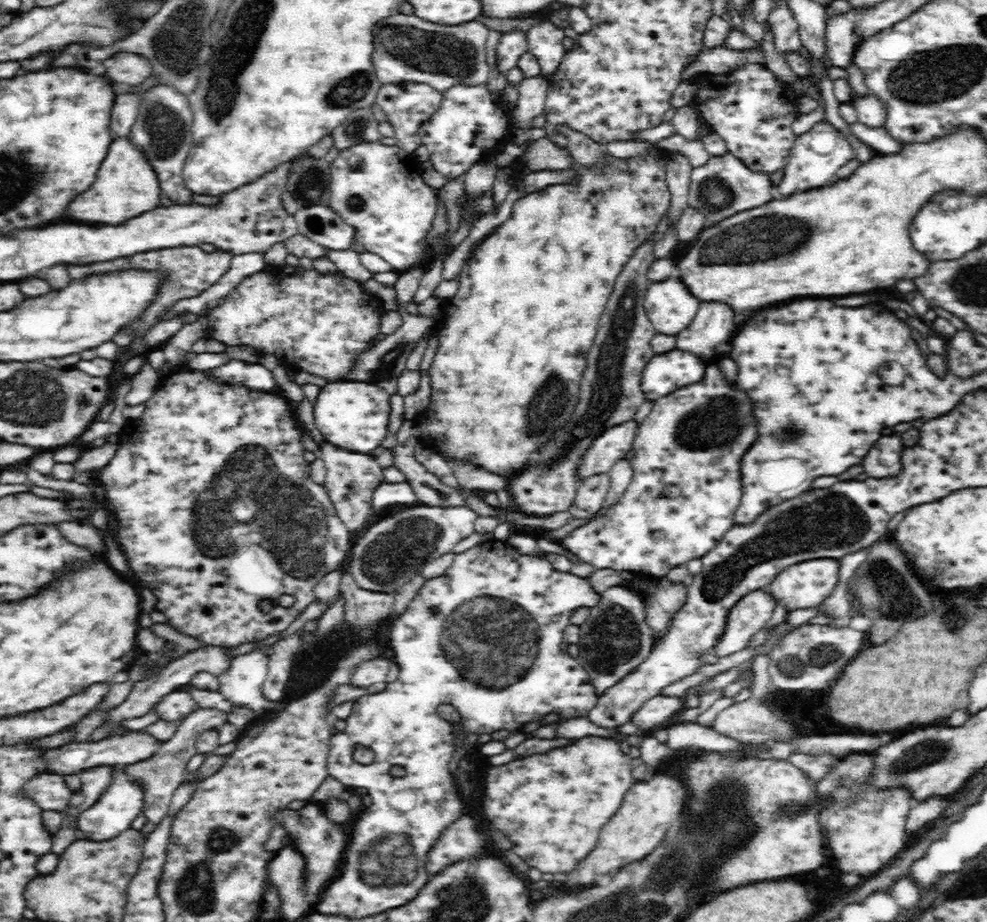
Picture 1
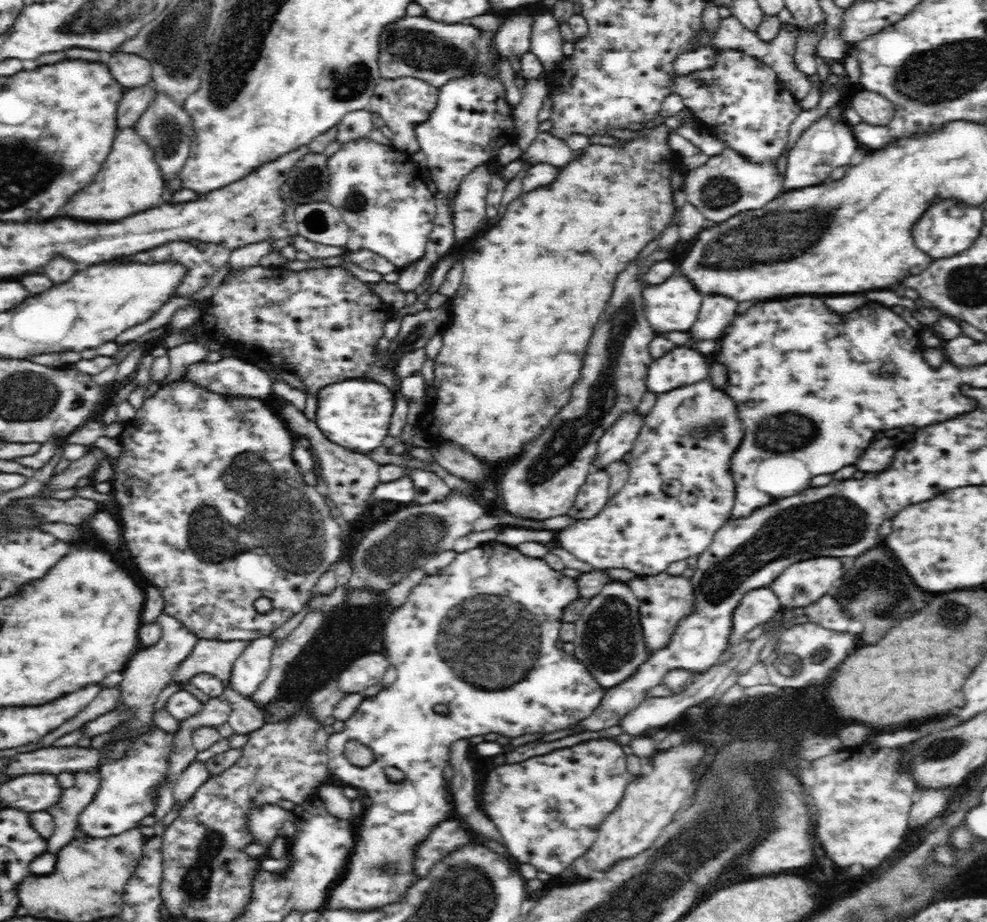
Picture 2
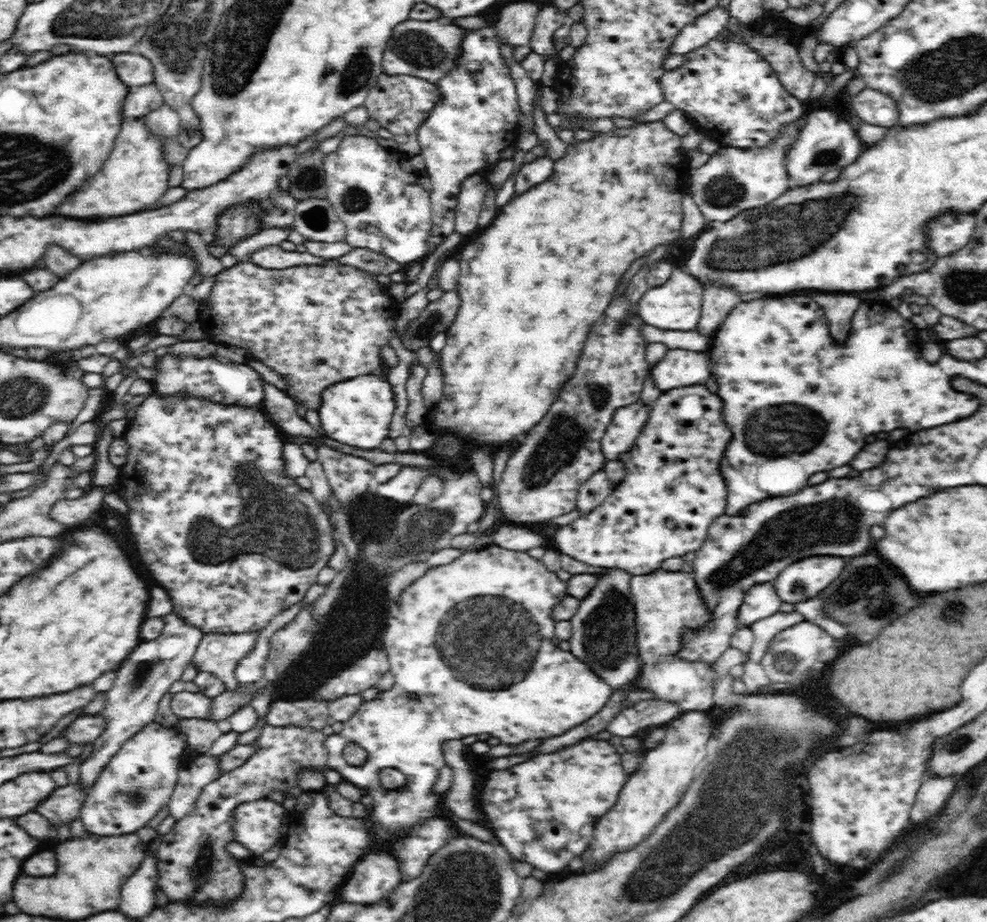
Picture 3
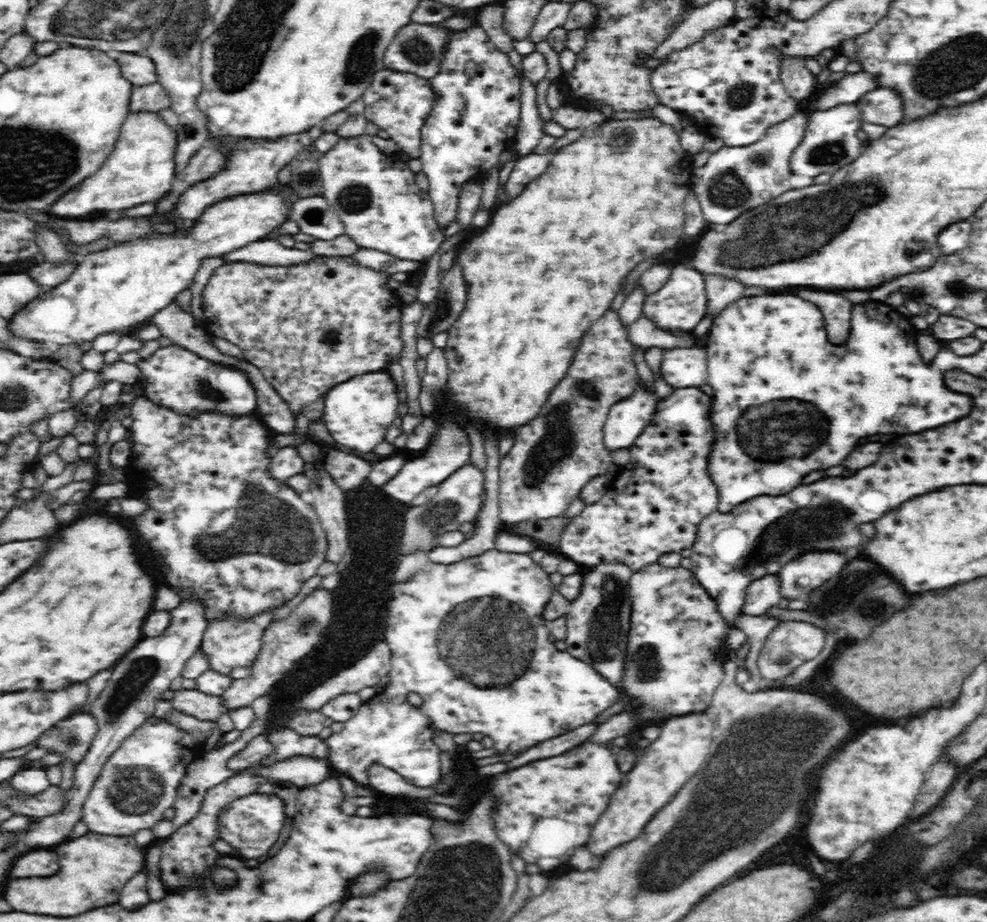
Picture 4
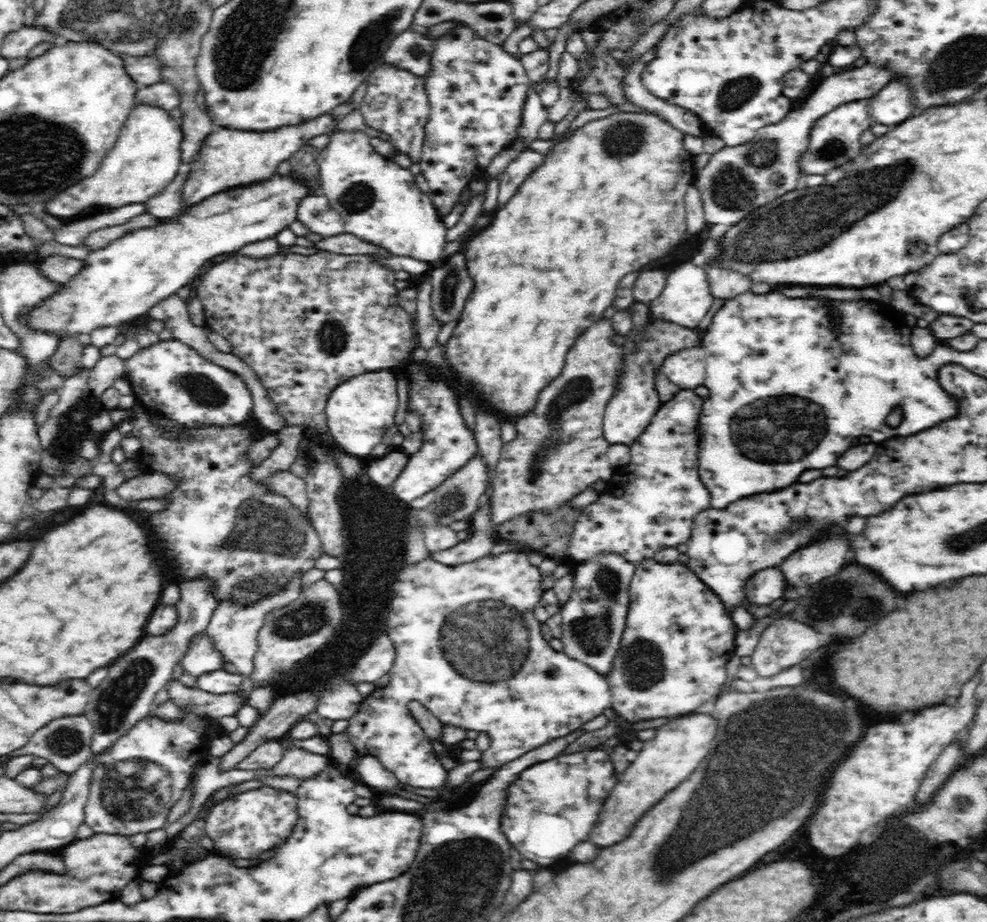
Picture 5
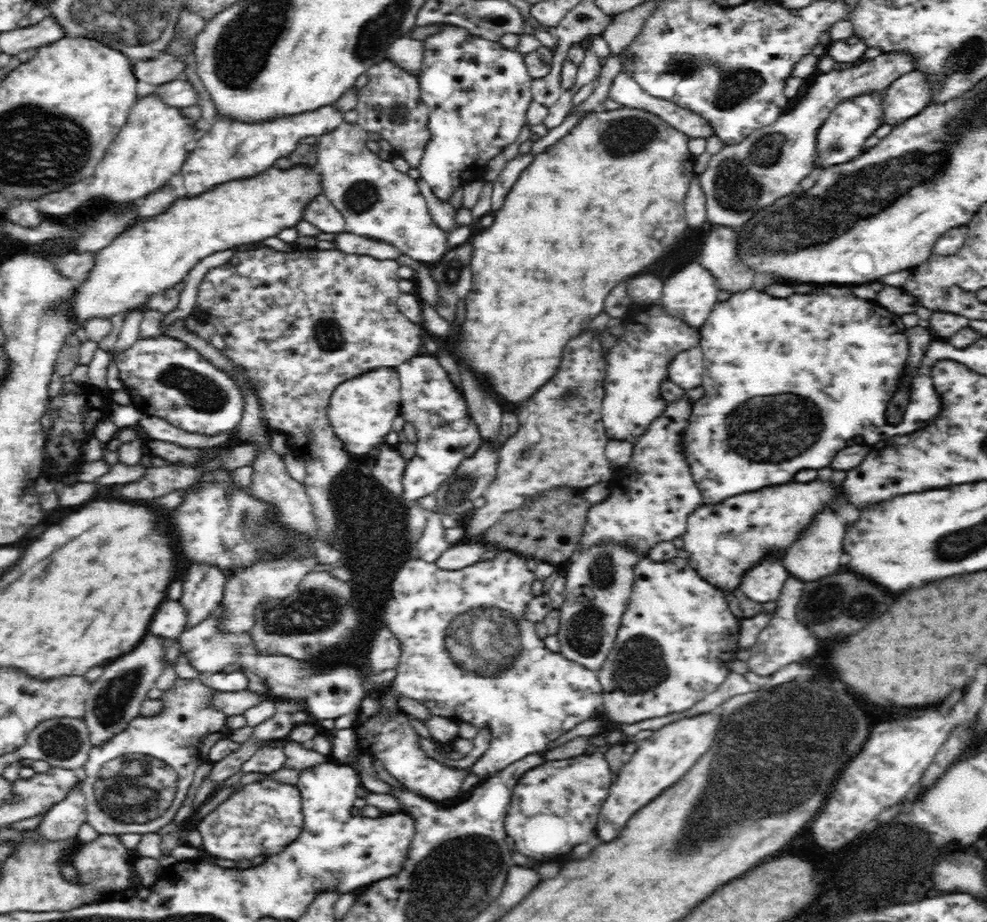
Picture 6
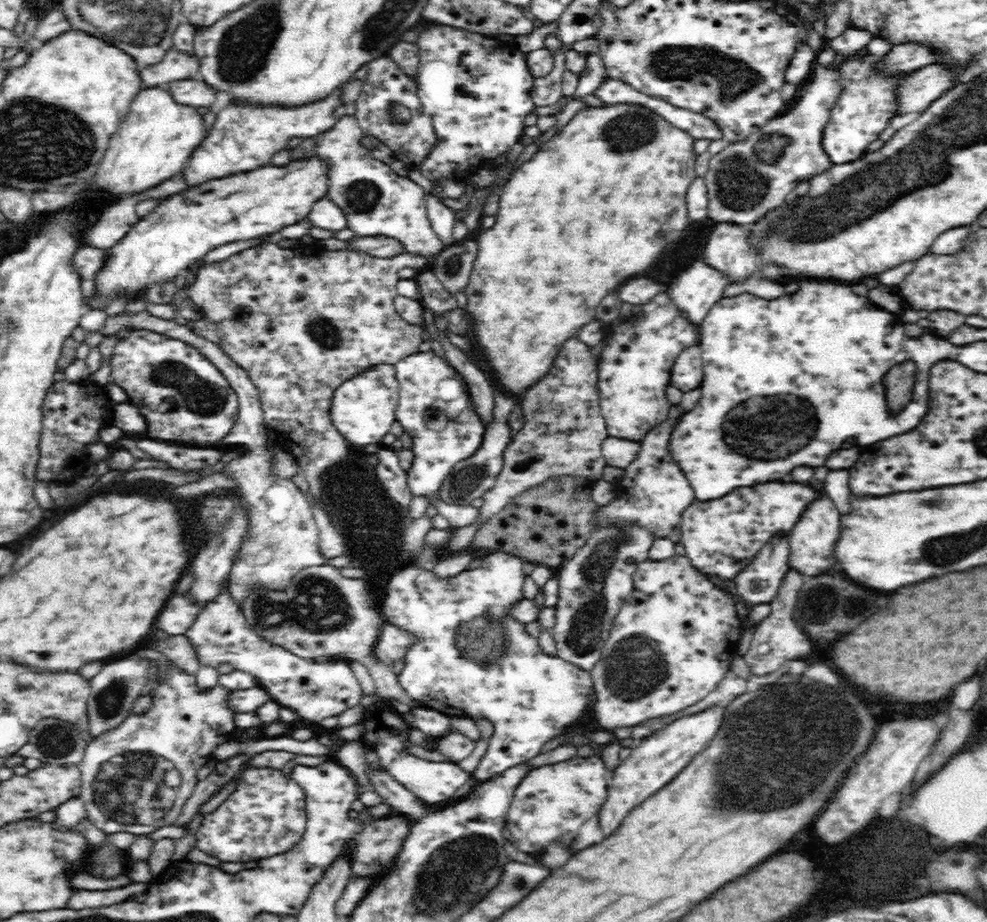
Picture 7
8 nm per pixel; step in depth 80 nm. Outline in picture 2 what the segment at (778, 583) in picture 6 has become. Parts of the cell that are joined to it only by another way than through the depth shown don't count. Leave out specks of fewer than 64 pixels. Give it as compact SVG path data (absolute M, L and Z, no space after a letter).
M770 586L750 590L734 611L734 630L730 646L741 643L742 636L753 628L781 615L781 602Z

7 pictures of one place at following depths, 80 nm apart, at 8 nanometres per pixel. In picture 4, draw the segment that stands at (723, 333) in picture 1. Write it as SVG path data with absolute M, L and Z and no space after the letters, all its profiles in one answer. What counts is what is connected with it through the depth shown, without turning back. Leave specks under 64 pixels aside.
M722 275L706 276L705 284L708 314L712 316L720 314L730 302L736 302L738 298L744 296L741 282L722 277Z

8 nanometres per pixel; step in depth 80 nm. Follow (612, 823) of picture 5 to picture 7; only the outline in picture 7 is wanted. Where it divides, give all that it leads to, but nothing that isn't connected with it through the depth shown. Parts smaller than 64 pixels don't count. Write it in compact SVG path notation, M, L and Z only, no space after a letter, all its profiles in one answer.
M710 706L698 714L674 720L666 728L660 728L660 732L654 732L652 736L644 738L642 744L630 752L630 756L614 770L614 778L611 778L606 804L600 810L600 826L606 836L610 836L620 826L622 818L634 806L638 806L648 796L652 796L662 786L666 786L678 772L682 772L684 766L688 766L694 754L702 752L708 746L708 742L716 736L716 732L720 730L723 723L724 708Z

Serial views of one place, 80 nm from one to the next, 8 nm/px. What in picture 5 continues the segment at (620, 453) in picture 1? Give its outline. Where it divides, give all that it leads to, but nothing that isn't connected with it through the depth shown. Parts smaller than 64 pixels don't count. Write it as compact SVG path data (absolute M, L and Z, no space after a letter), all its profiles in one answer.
M648 314L646 326L640 333L635 332L635 330L632 331L636 333L636 336L628 341L630 350L626 352L624 368L617 374L618 380L616 381L620 382L620 384L617 385L617 390L612 400L605 406L603 435L611 445L631 445L646 430L646 427L658 413L658 409L663 402L659 399L659 394L656 392L655 378L658 374L656 370L662 371L663 362L666 360L667 355L674 354L675 351L689 349L690 347L698 347L701 344L697 329L674 325L670 321L655 320L650 314Z

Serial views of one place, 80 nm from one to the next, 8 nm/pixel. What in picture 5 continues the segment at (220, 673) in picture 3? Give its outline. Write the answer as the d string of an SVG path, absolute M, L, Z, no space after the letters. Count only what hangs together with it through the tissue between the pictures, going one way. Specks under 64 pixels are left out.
M298 572L296 576L288 582L287 588L282 588L280 592L274 592L272 596L264 596L256 604L235 604L235 601L221 601L215 608L212 620L207 627L206 633L212 638L212 643L216 649L224 655L225 662L234 664L237 672L244 678L252 678L254 670L253 659L258 651L257 637L260 628L264 625L265 617L280 606L286 606L296 602L301 591L303 573Z

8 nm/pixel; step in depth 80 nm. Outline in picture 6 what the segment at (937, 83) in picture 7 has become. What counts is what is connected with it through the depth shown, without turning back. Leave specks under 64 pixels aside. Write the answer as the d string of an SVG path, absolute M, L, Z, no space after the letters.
M916 68L892 82L883 96L884 122L888 124L910 118L932 102L930 82L926 80L926 74Z

